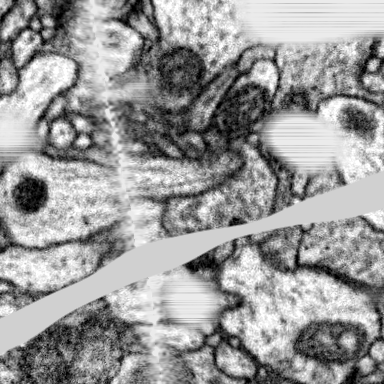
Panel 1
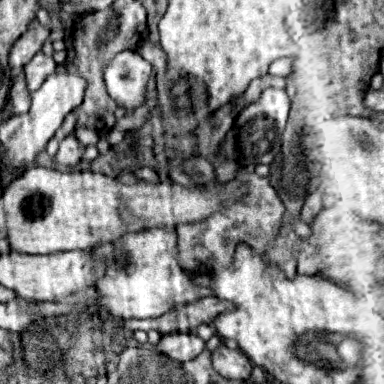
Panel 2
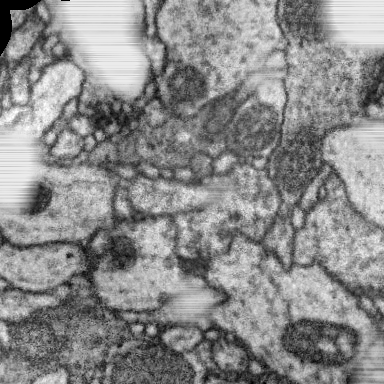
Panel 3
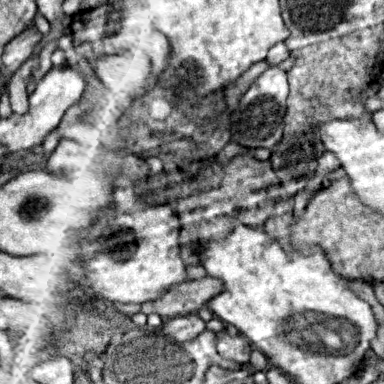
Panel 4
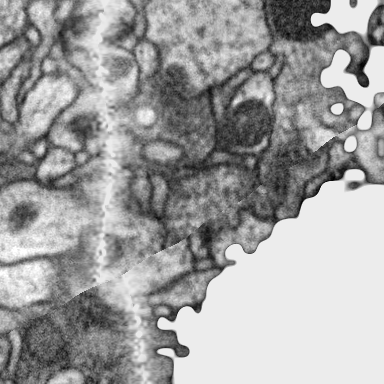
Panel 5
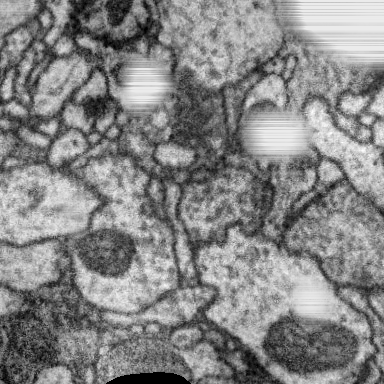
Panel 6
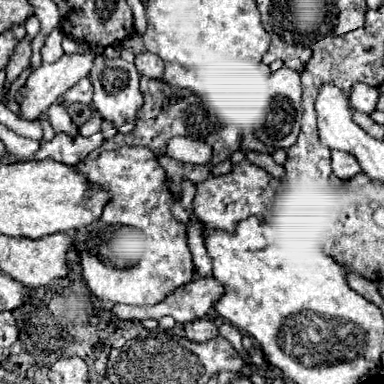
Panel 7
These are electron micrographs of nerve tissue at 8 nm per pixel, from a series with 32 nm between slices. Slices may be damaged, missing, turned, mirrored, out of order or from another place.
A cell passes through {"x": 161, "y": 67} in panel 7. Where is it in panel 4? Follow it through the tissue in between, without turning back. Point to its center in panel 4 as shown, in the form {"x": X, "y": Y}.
{"x": 156, "y": 45}

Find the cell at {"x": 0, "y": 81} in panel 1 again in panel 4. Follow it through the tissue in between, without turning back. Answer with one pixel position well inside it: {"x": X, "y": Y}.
{"x": 19, "y": 97}

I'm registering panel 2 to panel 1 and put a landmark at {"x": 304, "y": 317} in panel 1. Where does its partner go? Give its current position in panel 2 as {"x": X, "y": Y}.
{"x": 302, "y": 324}

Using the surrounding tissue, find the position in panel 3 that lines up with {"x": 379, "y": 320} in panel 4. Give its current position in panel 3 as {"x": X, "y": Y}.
{"x": 377, "y": 329}

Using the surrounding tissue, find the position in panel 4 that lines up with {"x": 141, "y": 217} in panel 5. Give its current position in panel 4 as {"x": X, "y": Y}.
{"x": 156, "y": 210}

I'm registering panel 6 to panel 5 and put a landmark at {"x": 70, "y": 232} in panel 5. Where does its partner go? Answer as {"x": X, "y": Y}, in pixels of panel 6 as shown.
{"x": 81, "y": 214}

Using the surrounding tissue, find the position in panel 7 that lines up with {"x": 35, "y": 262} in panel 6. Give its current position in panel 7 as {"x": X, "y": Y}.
{"x": 49, "y": 256}

